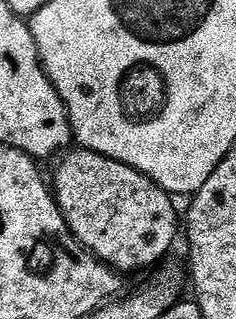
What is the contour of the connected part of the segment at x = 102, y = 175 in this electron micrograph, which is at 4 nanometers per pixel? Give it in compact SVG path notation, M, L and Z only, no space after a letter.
M66 148L56 161L53 181L51 177L51 192L57 199L57 206L61 208L67 227L84 249L89 250L110 269L116 269L125 275L131 269L143 269L168 255L177 233L179 237L179 213L177 217L177 209L173 206L174 198L170 194L164 193L156 183L147 179L147 175L90 149Z

